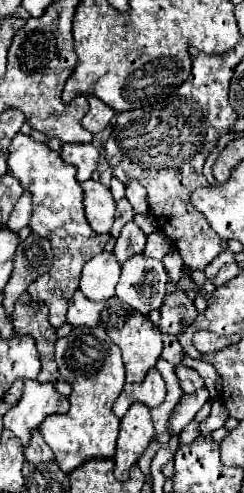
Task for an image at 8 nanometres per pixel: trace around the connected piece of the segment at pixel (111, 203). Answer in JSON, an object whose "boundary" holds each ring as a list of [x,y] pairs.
{"boundary":[[[89,179],[87,183],[81,185],[85,191],[85,217],[91,225],[91,229],[95,233],[109,233],[111,225],[113,225],[113,215],[115,215],[115,199],[109,191],[109,187],[105,187],[99,181]]]}

